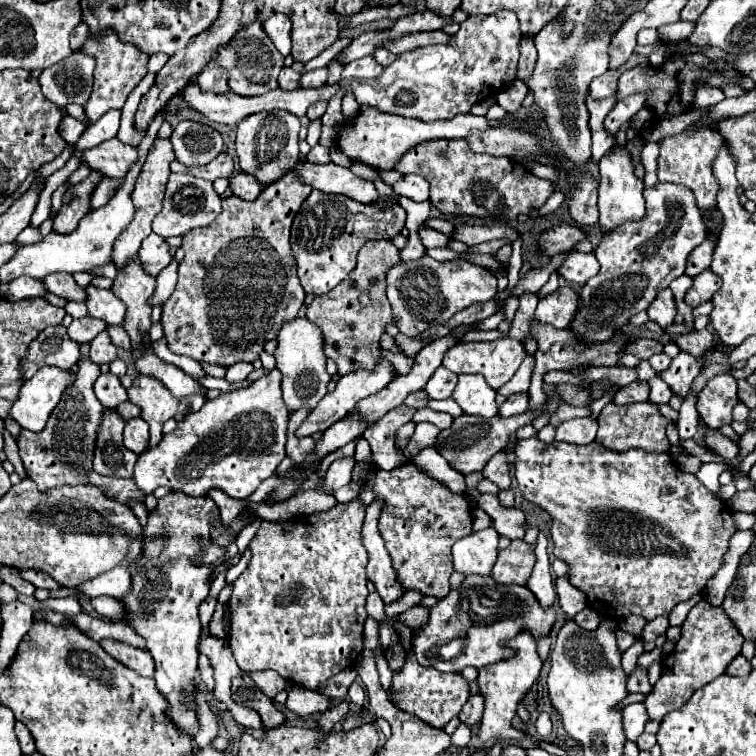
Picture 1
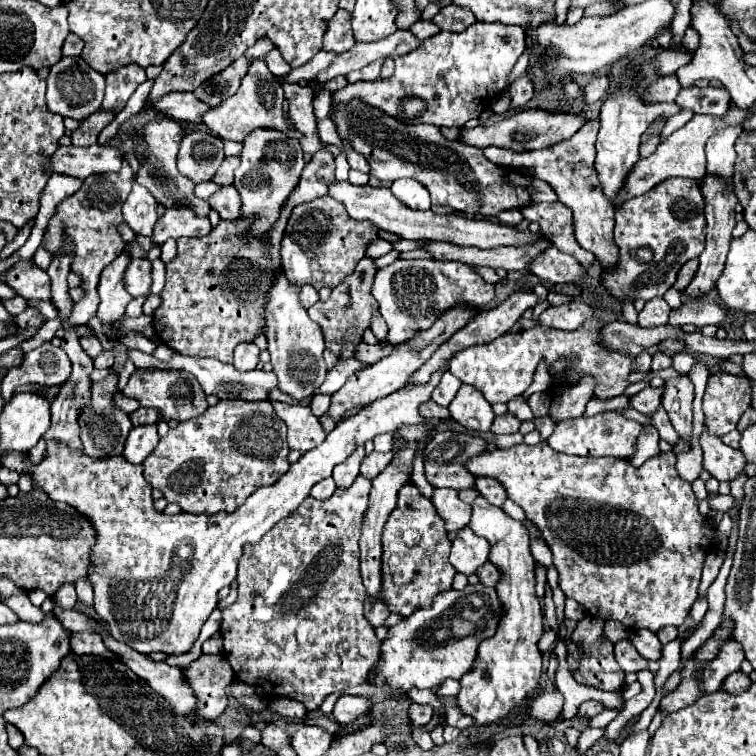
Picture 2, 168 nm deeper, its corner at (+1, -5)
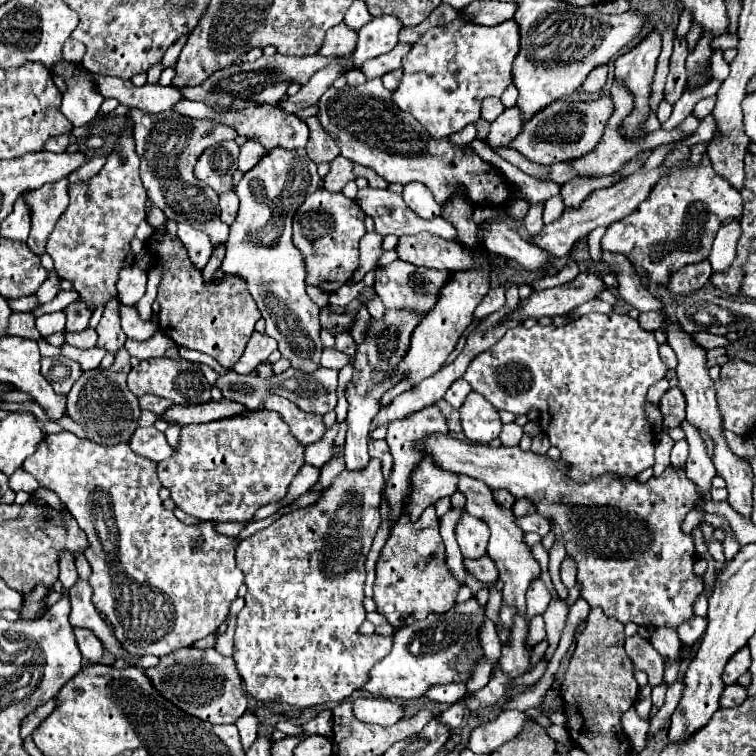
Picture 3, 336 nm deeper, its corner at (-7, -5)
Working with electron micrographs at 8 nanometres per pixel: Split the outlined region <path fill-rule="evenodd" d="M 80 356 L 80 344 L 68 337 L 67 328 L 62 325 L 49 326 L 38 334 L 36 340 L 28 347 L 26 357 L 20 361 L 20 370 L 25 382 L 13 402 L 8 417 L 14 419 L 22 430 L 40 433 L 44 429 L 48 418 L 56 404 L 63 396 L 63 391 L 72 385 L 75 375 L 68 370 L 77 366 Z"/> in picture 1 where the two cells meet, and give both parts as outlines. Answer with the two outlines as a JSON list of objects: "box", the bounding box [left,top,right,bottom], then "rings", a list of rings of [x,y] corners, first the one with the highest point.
[{"box":[20,324,80,379],"rings":[[[60,324],[49,326],[40,331],[36,340],[29,345],[26,357],[20,361],[22,377],[31,379],[45,367],[69,370],[77,366],[79,356],[80,344],[68,337],[67,328]]]},{"box":[8,367,75,433],"rings":[[[45,367],[25,380],[18,397],[13,402],[8,417],[14,419],[22,430],[40,433],[63,391],[72,385],[75,375],[57,367]]]}]

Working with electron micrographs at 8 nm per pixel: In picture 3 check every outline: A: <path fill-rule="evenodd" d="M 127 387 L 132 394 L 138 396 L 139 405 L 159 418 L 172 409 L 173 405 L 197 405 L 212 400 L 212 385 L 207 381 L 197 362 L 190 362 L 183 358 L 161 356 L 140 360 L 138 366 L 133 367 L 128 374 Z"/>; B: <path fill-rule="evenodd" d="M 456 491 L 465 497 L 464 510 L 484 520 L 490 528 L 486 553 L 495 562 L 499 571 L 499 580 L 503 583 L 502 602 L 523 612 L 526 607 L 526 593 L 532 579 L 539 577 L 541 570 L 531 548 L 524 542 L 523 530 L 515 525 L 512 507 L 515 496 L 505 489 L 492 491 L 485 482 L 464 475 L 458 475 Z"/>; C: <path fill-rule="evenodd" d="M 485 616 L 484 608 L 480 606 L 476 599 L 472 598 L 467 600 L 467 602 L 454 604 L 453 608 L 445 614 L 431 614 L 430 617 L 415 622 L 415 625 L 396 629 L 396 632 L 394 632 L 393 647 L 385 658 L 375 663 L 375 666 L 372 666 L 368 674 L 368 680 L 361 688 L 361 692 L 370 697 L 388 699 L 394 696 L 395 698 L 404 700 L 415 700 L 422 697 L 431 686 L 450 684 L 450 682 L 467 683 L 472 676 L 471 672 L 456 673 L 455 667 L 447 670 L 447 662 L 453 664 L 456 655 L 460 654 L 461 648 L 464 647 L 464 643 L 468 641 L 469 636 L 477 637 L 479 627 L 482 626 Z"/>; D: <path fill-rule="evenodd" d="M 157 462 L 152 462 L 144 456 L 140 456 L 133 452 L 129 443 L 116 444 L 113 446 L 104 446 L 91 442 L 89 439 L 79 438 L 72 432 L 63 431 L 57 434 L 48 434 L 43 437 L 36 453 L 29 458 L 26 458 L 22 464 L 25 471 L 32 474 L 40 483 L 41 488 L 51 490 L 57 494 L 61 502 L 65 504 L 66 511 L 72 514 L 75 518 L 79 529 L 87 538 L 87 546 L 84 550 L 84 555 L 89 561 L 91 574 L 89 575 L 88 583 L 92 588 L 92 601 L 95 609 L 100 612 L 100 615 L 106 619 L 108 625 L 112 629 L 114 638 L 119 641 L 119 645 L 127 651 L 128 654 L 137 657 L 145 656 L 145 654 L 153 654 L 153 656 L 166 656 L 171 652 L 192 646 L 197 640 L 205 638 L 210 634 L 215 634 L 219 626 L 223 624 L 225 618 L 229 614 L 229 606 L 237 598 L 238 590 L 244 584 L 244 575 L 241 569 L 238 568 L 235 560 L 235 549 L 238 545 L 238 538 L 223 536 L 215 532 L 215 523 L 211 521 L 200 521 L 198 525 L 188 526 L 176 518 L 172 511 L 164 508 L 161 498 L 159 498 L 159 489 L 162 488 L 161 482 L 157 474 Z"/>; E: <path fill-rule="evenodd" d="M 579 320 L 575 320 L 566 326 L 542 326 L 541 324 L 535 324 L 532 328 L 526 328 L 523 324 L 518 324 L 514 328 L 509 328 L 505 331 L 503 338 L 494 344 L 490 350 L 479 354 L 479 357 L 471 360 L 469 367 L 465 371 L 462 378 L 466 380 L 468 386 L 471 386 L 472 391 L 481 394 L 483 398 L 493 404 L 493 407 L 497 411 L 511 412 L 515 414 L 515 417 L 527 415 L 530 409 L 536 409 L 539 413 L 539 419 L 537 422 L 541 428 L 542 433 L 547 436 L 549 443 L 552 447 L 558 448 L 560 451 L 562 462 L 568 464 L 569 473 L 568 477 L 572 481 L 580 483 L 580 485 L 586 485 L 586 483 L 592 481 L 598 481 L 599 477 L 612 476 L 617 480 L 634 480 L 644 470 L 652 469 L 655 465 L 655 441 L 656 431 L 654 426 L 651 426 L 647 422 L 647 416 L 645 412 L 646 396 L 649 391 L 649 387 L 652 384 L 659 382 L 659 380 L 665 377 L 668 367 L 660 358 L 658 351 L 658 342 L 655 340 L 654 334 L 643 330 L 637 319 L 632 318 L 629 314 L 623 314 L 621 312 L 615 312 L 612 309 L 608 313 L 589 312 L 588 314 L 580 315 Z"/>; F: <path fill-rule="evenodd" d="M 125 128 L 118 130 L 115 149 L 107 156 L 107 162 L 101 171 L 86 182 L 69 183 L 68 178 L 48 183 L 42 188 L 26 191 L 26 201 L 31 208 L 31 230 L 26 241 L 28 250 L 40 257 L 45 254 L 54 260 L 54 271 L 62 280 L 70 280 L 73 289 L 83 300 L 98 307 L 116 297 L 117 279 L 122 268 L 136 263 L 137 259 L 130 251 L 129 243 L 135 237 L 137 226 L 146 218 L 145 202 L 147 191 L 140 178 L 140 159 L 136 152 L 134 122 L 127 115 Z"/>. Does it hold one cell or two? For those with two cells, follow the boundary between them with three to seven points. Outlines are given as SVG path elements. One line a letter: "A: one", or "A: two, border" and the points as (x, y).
A: two, border (138, 397), (143, 394), (158, 395), (170, 399), (174, 404)
B: two, border (492, 491), (492, 497), (504, 508), (511, 510)
C: one
D: one
E: one
F: two, border (70, 183), (67, 186), (69, 200), (46, 239), (46, 251)

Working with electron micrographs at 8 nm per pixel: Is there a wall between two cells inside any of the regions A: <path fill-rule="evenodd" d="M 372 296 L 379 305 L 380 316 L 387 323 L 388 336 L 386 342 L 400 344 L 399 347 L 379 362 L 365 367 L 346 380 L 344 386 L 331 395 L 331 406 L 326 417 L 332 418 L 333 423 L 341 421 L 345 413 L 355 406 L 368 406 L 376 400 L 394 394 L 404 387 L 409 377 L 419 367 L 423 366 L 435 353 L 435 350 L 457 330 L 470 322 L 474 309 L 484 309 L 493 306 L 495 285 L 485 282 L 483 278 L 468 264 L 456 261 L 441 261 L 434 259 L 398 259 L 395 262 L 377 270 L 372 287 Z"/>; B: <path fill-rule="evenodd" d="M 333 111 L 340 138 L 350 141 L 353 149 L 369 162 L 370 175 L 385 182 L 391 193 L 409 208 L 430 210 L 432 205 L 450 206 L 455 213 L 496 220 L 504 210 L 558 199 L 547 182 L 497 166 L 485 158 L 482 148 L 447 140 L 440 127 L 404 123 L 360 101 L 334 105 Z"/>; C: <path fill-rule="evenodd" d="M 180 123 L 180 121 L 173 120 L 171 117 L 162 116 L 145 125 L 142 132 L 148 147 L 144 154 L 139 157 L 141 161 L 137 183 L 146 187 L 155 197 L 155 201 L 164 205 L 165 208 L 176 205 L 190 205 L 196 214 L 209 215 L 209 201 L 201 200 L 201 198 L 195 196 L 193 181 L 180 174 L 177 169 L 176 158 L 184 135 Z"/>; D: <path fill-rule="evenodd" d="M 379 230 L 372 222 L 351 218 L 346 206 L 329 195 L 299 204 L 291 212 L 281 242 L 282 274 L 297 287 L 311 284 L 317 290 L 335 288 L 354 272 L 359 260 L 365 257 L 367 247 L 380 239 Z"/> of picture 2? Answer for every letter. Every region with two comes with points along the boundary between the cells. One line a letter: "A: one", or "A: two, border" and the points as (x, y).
A: two, border (473, 309), (465, 307), (452, 308), (429, 328), (423, 329), (408, 340), (399, 343)
B: two, border (387, 184), (401, 177), (412, 177), (427, 190), (432, 204)
C: one
D: one

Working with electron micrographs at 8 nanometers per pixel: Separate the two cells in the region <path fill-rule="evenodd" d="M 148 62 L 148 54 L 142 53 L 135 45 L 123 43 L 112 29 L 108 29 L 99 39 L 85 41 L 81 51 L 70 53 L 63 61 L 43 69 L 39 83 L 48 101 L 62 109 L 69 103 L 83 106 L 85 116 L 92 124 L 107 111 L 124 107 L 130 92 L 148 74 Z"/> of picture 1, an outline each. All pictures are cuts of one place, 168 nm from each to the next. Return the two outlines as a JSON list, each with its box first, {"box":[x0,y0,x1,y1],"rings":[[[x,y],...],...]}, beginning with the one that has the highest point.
[{"box":[81,29,149,124],"rings":[[[112,29],[102,32],[99,39],[89,38],[85,41],[81,51],[96,60],[92,96],[83,105],[85,116],[89,124],[92,124],[104,116],[107,111],[121,110],[124,107],[130,92],[137,87],[149,72],[149,55],[142,53],[135,45],[120,41],[120,38]]]},{"box":[39,51,95,109],"rings":[[[84,51],[70,53],[63,61],[43,69],[39,78],[42,94],[62,109],[69,103],[83,106],[92,96],[95,68],[94,57]]]}]

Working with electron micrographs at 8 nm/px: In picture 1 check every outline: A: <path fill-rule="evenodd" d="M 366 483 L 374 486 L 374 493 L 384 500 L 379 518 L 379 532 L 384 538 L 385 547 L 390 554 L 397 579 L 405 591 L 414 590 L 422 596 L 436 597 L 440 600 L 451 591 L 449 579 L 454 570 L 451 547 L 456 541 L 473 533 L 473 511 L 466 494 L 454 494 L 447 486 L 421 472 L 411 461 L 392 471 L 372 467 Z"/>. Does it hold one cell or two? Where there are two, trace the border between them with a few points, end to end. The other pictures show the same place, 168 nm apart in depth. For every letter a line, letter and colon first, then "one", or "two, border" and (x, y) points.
A: one

